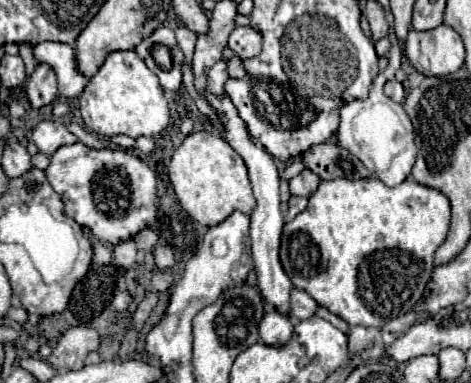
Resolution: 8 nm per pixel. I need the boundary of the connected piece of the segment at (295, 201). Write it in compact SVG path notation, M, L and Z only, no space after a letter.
M290 197L290 203L288 203L290 207L288 207L288 219L294 219L298 213L302 213L304 209L306 209L306 205L308 205L308 199L306 197Z

